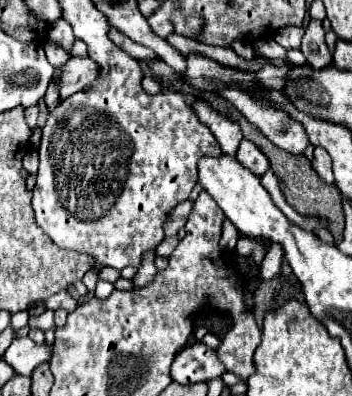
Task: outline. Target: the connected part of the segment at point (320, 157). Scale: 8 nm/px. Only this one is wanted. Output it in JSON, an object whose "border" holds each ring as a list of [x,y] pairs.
{"border":[[[315,147],[315,153],[313,153],[313,161],[311,161],[313,169],[317,171],[319,179],[325,181],[325,183],[333,183],[333,173],[331,173],[331,159],[329,159],[329,153],[323,149],[323,147]]]}

